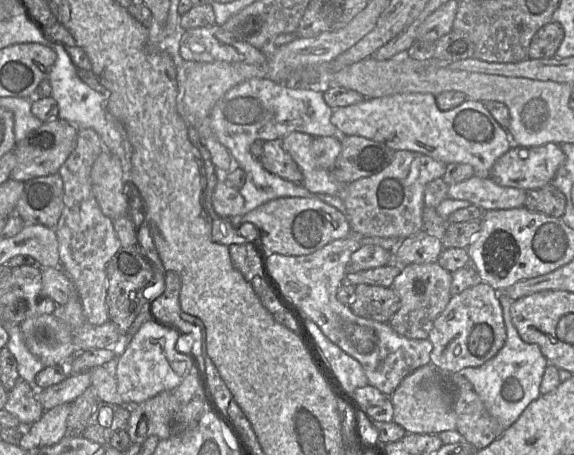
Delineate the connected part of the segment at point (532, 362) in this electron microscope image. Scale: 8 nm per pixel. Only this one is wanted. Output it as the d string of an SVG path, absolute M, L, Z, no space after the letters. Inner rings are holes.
M504 294L499 295L499 300L506 327L506 341L504 346L492 359L482 366L467 367L462 369L459 373L472 384L489 414L502 425L504 429L507 429L519 418L525 408L541 395L539 387L548 361L541 353L538 345L525 343L520 338L511 321L510 308L513 300ZM509 378L517 379L523 389L523 396L518 401L508 401L502 396L503 382Z

